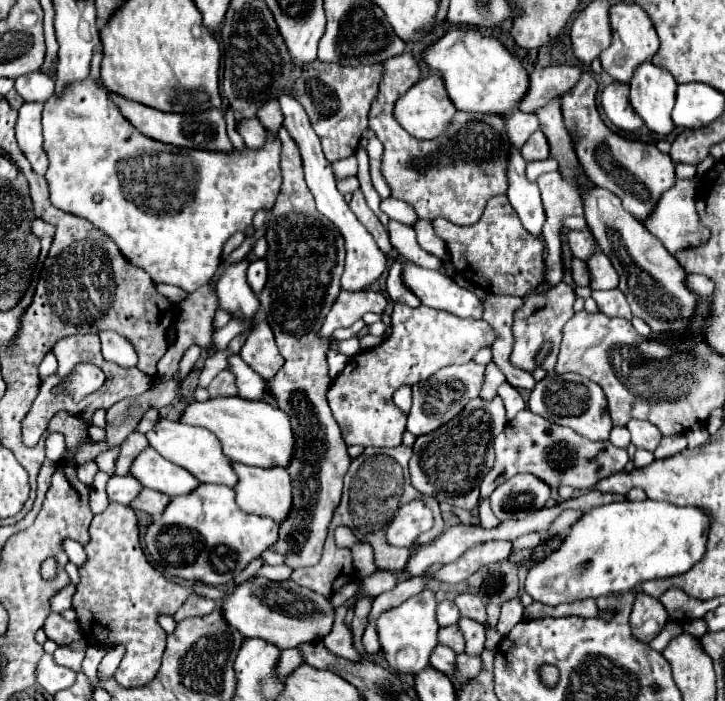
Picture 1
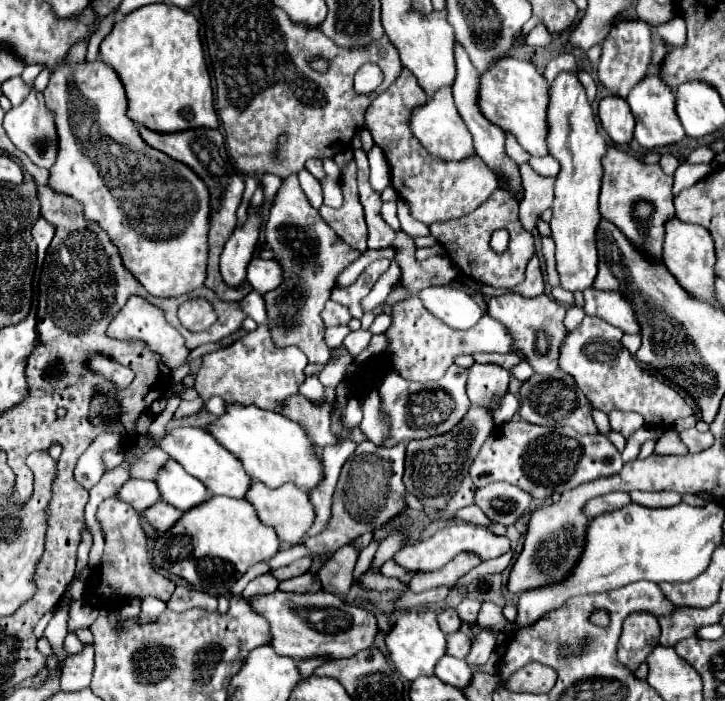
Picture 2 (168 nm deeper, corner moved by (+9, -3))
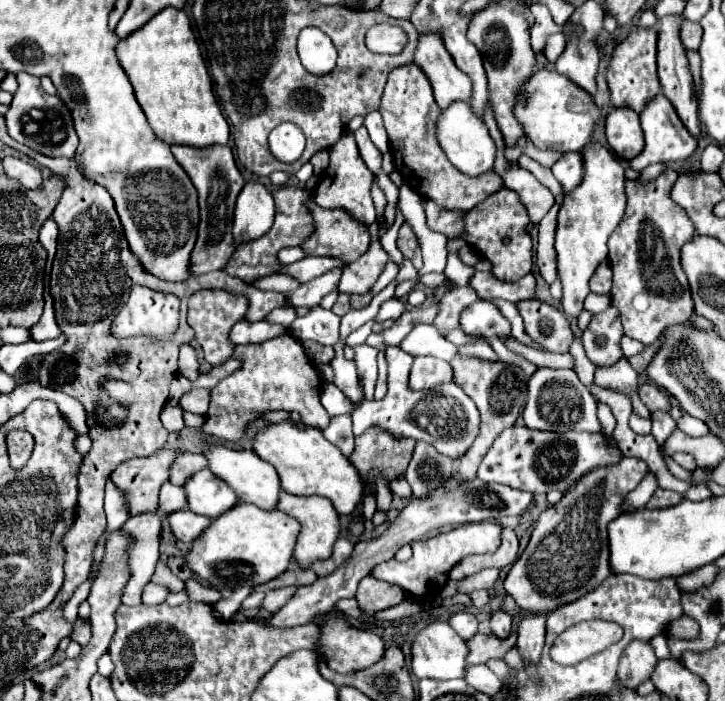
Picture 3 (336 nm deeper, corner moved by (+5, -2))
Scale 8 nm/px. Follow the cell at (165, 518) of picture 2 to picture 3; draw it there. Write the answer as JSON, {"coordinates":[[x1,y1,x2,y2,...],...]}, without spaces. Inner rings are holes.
{"coordinates":[[181,509,181,511,175,511,173,515,169,515,169,525,171,525,173,535,187,545,191,545,193,539,197,539,209,523,211,523,209,517,195,515,189,509]]}

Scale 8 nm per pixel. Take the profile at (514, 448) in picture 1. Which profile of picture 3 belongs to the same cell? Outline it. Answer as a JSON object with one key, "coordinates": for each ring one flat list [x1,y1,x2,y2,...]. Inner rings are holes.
{"coordinates":[[513,425,495,439,493,447,479,465,477,477,485,483,501,483,531,493,547,493,551,489,563,491,569,483,587,475,591,469,615,465,619,457,619,449,609,449,605,435,599,433,549,433,535,431,525,425]]}

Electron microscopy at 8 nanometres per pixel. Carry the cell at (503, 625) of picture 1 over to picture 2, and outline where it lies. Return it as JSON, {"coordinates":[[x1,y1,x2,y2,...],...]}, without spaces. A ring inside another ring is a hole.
{"coordinates":[[483,602,481,610,479,610,479,618,477,622,481,626,489,626,489,628,499,628,499,632,511,632,513,622,509,622,503,616,503,608,493,604,493,602]]}

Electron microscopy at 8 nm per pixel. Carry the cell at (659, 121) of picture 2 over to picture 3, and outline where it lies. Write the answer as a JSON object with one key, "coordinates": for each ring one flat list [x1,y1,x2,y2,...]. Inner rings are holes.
{"coordinates":[[657,95,653,101,649,101,649,105,645,107,645,111,641,113,641,129,645,133,645,149,643,149,641,155,637,155,635,159,629,161,631,169,635,169,635,171,643,171,651,163,685,161,697,149,697,139,685,129,685,125,677,117,673,105,663,95]]}

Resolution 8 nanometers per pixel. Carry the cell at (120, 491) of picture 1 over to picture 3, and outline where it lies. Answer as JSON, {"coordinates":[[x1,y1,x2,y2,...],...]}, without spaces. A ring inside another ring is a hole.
{"coordinates":[[165,483,159,493,159,511,165,511,163,515,169,515,169,513,185,509,185,507,187,507,185,489,177,487,173,483]]}

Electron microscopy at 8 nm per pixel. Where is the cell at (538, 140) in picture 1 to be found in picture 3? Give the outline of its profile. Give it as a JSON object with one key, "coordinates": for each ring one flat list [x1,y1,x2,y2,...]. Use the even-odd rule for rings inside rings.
{"coordinates":[[541,69,525,83,521,103,515,107,515,115,523,123,525,133,533,145,539,149,567,153,581,151,591,141,595,125,601,117,601,107,587,91,577,87,571,79,565,79,565,75]]}

